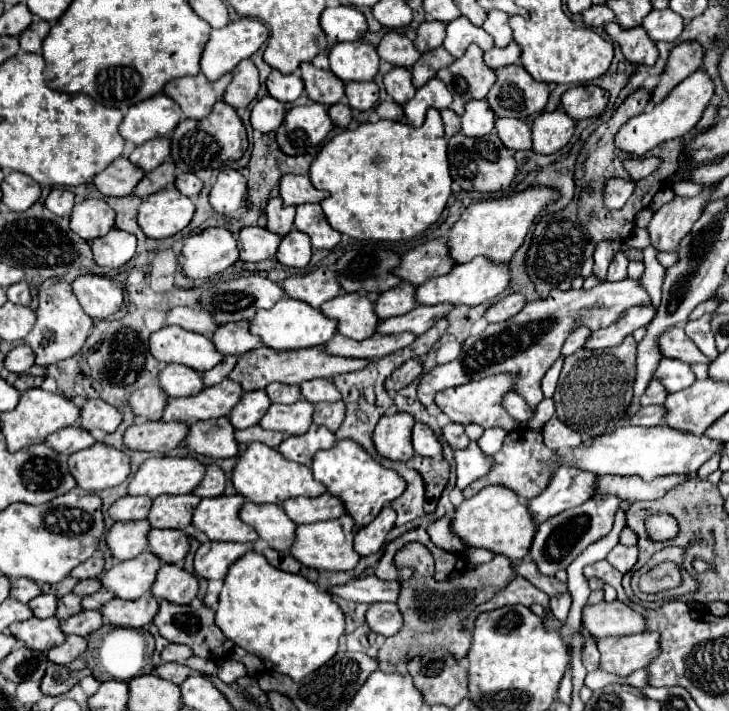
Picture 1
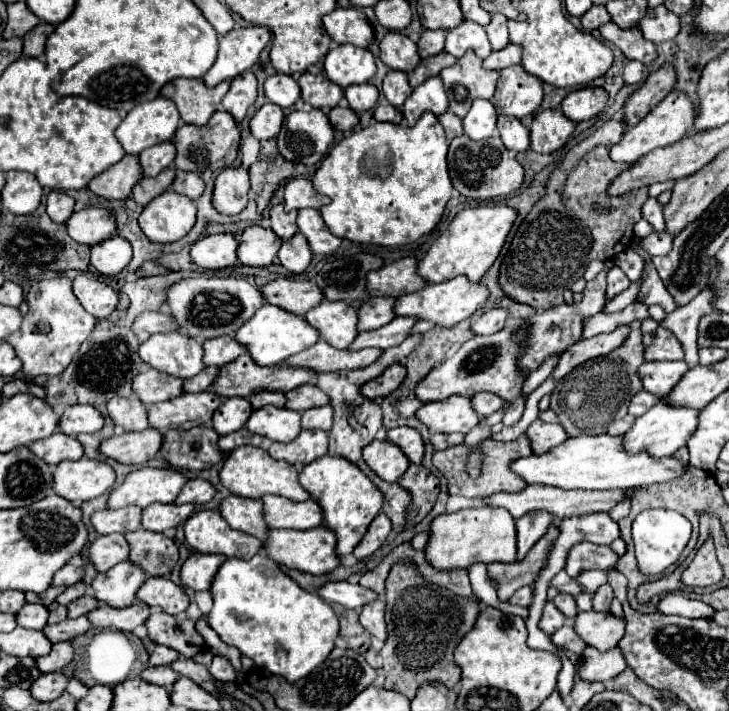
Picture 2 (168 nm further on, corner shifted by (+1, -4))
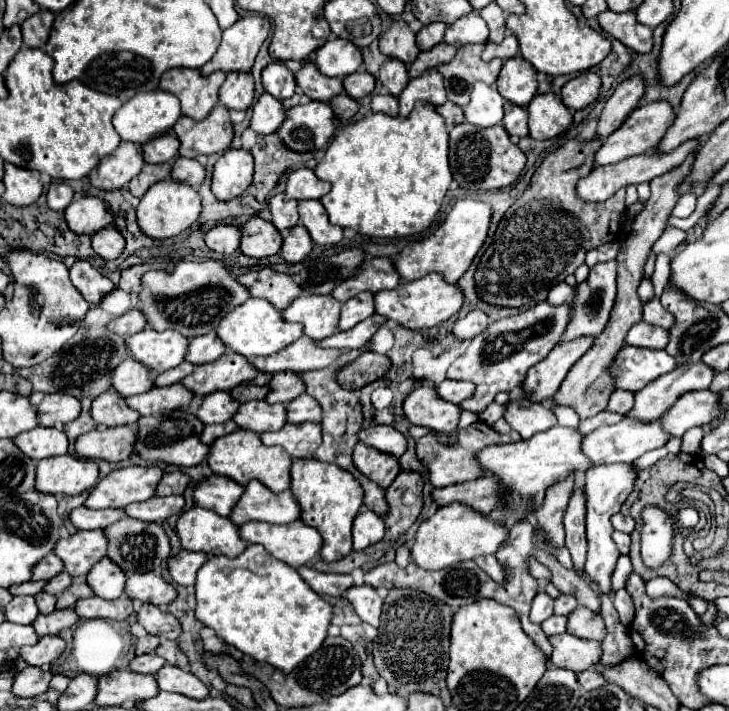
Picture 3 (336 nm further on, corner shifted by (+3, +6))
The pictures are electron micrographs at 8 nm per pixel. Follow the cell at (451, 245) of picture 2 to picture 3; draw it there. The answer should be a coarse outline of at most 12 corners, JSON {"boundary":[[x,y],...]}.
{"boundary":[[458,201],[430,237],[394,259],[406,281],[456,283],[488,237],[492,207]]}

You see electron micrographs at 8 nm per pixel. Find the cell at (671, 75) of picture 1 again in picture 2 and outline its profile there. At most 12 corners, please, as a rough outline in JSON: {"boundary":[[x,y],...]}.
{"boundary":[[670,65],[650,73],[626,99],[624,123],[636,125],[674,89]]}

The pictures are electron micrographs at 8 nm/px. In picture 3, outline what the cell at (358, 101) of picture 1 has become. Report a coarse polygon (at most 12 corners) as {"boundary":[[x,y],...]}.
{"boundary":[[366,71],[344,77],[344,91],[352,99],[374,91],[374,77]]}

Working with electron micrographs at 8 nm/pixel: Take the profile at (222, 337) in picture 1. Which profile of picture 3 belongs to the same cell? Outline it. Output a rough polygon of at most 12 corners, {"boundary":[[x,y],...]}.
{"boundary":[[216,331],[190,341],[188,361],[216,361],[226,345]]}

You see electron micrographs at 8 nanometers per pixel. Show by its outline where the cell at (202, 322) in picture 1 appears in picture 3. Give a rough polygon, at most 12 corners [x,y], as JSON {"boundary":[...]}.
{"boundary":[[140,309],[108,323],[112,333],[134,335],[148,327]]}

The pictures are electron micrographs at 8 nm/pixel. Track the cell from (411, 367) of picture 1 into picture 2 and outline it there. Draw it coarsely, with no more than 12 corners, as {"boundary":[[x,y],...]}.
{"boundary":[[386,367],[378,379],[364,383],[366,399],[382,399],[398,389],[406,367]]}

